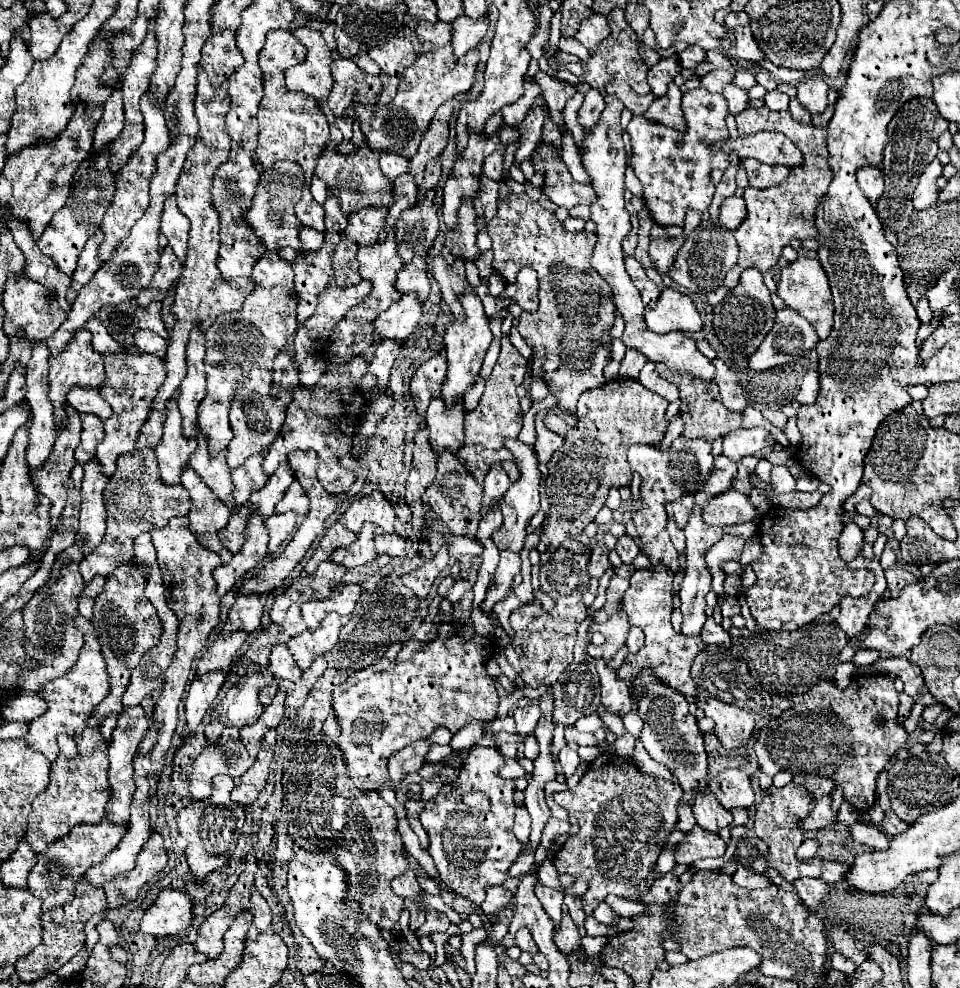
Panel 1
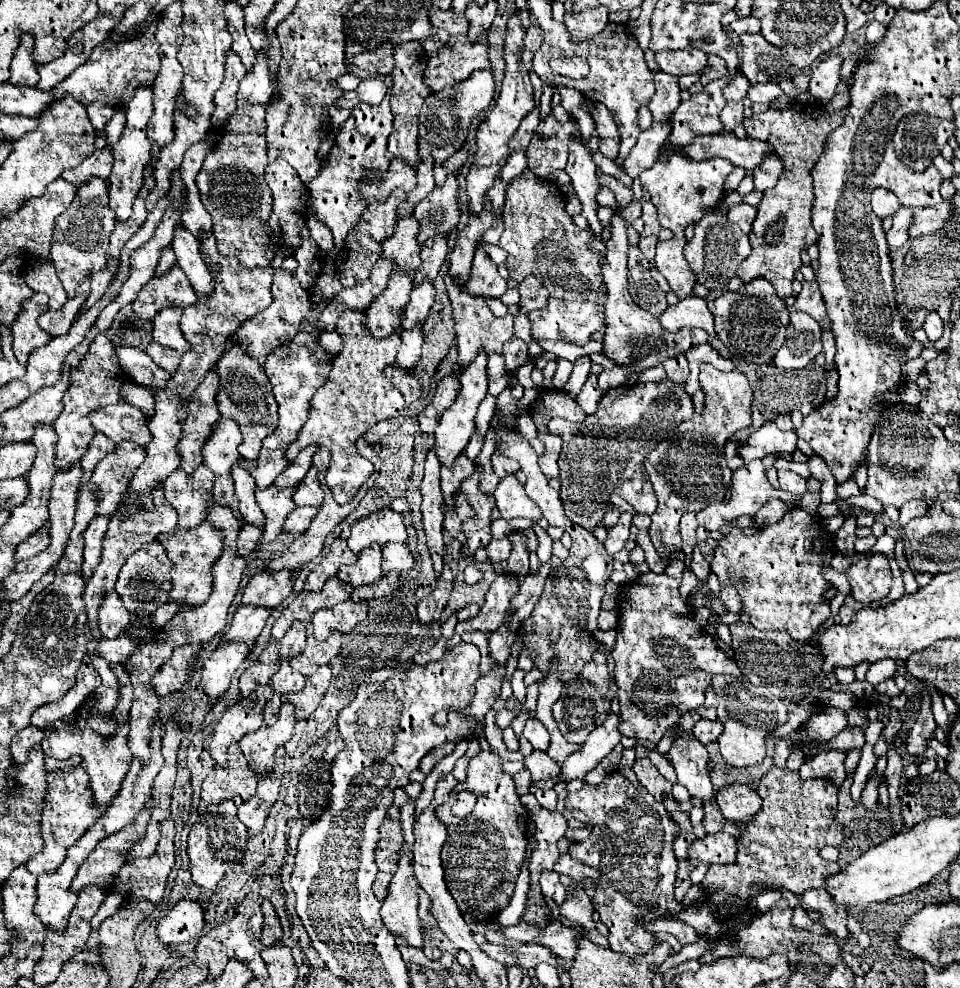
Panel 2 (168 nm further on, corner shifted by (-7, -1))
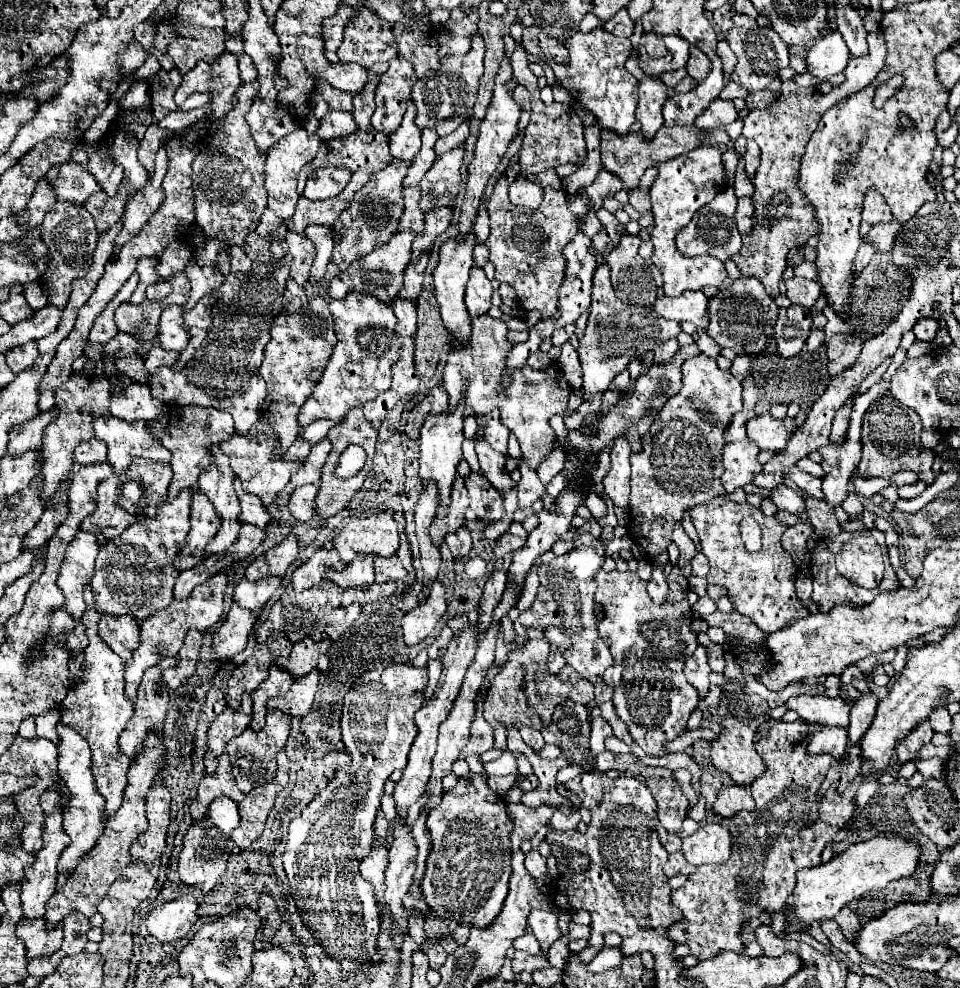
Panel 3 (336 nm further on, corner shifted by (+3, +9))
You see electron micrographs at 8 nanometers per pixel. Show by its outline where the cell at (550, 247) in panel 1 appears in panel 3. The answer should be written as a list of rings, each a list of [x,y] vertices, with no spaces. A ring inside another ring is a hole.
[[[555,170],[535,174],[535,182],[545,188],[543,204],[537,212],[527,212],[513,206],[507,196],[507,188],[513,182],[513,172],[505,172],[487,202],[487,214],[491,224],[491,236],[485,246],[489,248],[489,262],[495,266],[495,280],[509,284],[519,298],[523,310],[541,310],[543,318],[557,312],[557,294],[565,274],[563,248],[577,234],[577,216],[567,206],[567,194],[561,188],[561,178]]]

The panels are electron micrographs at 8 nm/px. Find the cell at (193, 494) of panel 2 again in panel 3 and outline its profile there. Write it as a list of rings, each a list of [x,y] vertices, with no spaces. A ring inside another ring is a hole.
[[[181,490],[173,502],[163,502],[159,506],[153,520],[135,522],[119,538],[113,538],[99,548],[95,576],[91,580],[99,614],[125,614],[135,620],[145,620],[157,610],[169,606],[173,600],[173,584],[179,576],[173,560],[185,546],[185,536],[189,532],[189,506],[191,490]]]

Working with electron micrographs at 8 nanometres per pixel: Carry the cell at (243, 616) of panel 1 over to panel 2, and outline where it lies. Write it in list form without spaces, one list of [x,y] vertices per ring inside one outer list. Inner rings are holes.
[[[281,570],[277,574],[259,572],[255,574],[247,588],[243,590],[243,604],[275,608],[291,594],[291,572]]]

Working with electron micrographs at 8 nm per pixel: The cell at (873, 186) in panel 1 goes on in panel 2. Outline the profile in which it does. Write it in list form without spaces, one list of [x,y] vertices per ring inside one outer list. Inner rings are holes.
[[[875,188],[875,192],[871,194],[871,208],[881,220],[887,216],[893,216],[899,206],[901,206],[899,198],[887,188]]]

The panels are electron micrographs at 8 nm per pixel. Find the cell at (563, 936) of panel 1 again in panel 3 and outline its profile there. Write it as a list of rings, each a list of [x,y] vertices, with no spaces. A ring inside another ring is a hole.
[[[533,910],[531,914],[531,930],[537,936],[541,950],[547,952],[549,946],[561,938],[559,926],[557,926],[557,916],[553,912],[545,912],[545,910]]]

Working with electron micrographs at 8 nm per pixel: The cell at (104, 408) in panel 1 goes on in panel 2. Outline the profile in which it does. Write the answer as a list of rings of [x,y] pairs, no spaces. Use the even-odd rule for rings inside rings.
[[[123,402],[109,404],[107,408],[97,408],[95,412],[91,412],[89,420],[115,444],[119,444],[121,440],[133,440],[139,446],[147,446],[151,440],[143,412]]]

